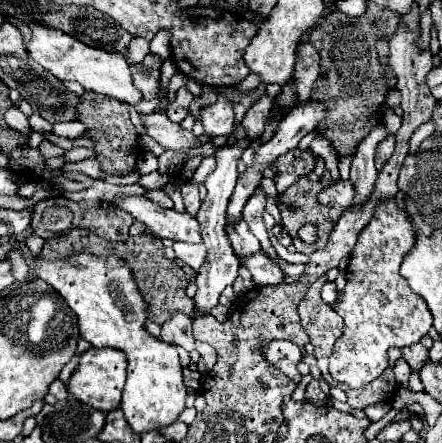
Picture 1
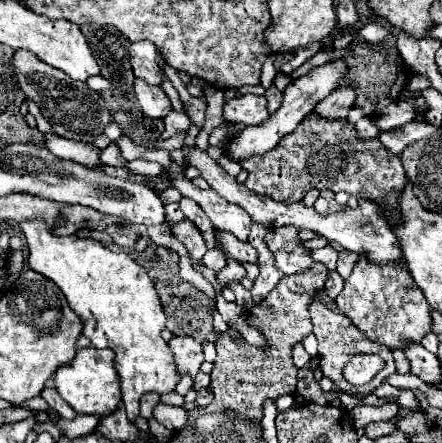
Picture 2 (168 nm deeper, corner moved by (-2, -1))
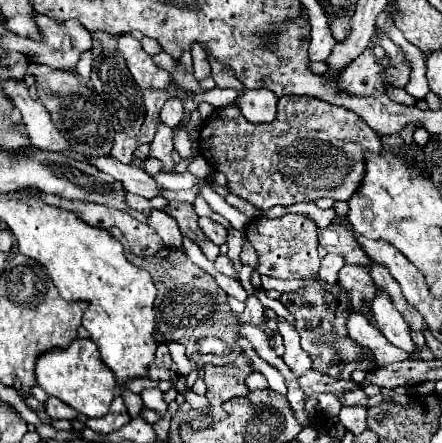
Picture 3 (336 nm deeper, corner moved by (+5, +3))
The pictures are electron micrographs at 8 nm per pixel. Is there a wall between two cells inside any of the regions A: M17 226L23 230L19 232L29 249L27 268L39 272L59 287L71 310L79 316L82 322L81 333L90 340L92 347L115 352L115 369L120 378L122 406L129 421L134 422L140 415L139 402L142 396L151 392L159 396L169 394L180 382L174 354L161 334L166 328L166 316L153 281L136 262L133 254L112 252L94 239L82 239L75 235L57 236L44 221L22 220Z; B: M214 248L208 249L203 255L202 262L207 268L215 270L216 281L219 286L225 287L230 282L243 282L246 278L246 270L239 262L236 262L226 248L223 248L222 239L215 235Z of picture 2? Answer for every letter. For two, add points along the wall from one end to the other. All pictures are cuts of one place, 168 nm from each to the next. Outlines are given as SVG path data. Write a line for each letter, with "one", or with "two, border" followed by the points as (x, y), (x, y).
A: one
B: two, border (214, 248), (221, 253), (225, 261), (223, 267), (216, 272)

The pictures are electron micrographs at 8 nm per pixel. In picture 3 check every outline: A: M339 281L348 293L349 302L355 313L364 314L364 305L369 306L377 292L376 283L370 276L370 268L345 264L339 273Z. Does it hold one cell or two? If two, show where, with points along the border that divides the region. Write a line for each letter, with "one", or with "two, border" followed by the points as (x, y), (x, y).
A: one

